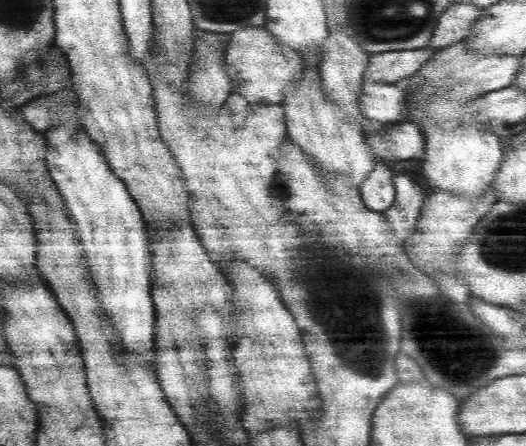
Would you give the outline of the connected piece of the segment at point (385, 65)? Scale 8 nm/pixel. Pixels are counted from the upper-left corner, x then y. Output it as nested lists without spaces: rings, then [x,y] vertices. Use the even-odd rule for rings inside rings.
[[[405,48],[399,51],[376,52],[369,55],[369,66],[364,71],[363,79],[375,83],[396,83],[400,79],[414,75],[429,61],[435,49]]]

